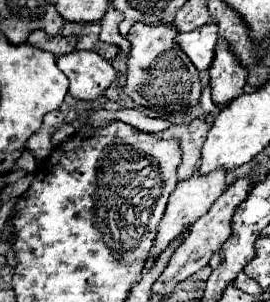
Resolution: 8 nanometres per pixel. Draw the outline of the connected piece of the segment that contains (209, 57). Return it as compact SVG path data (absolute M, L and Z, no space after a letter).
M207 23L203 27L197 27L189 33L179 33L175 41L183 47L187 57L193 61L193 65L199 71L205 71L211 67L215 57L215 45L217 45L217 27L215 23Z

